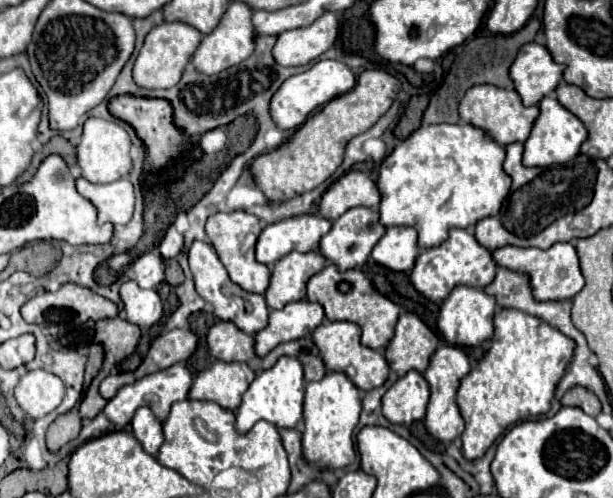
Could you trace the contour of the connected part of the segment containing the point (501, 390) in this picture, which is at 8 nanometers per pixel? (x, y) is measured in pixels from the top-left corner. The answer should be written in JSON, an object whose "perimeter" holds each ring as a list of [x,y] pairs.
{"perimeter":[[[515,308],[499,310],[493,318],[493,326],[495,332],[489,350],[479,360],[477,370],[461,378],[457,390],[457,406],[465,420],[461,440],[467,460],[481,458],[509,426],[549,412],[555,386],[565,374],[575,350],[575,342],[557,328]]]}

